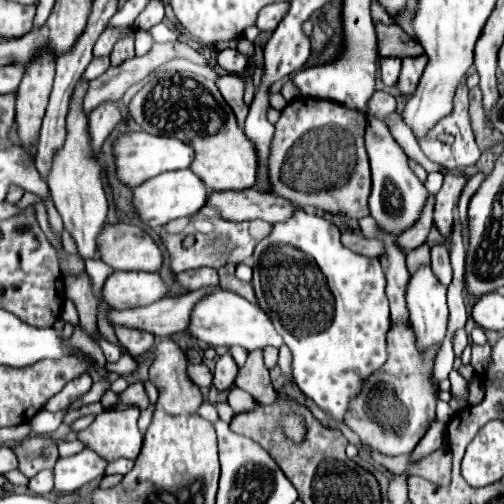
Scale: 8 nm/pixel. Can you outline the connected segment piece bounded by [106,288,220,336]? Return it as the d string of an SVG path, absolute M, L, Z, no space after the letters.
M220 288L186 292L186 294L180 294L180 296L174 296L174 298L162 298L160 302L152 302L148 306L138 306L138 308L132 308L132 310L114 310L114 308L110 308L106 312L106 318L108 318L110 326L128 326L128 328L136 328L136 330L146 330L146 332L152 332L154 336L172 336L172 334L178 334L178 332L184 332L186 330L186 326L190 322L192 306L204 294L214 292L214 290L220 290Z

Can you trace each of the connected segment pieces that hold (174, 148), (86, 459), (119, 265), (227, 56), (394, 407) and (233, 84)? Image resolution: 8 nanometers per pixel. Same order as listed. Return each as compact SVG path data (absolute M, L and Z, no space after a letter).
M120 132L114 142L114 160L116 160L116 176L128 188L140 186L142 182L170 170L188 168L192 162L192 148L176 138L152 136L148 132Z
M82 450L80 454L60 458L54 466L54 486L58 492L76 492L94 478L104 476L104 462L92 450Z
M124 222L104 224L98 234L98 256L112 270L156 272L162 266L162 254L156 242L140 226Z
M224 48L220 54L218 54L218 64L224 68L224 70L230 70L230 72L236 72L236 74L242 74L248 60L244 54L240 54L236 48Z
M392 324L386 338L388 360L380 370L366 378L360 392L350 400L346 424L352 432L358 434L362 442L374 450L388 456L400 456L410 454L434 422L438 386L432 376L432 366L438 348L432 346L422 352L416 346L416 336L410 324Z
M224 76L224 78L218 78L218 88L220 88L224 100L228 102L228 106L232 108L232 112L236 114L238 126L242 128L244 126L244 120L246 120L246 114L248 114L248 106L242 100L242 96L244 96L242 78L240 76Z

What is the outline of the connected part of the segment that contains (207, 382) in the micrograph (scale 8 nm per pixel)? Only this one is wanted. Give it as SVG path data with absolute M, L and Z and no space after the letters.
M188 364L188 376L200 388L210 388L212 386L212 374L206 368L206 364Z

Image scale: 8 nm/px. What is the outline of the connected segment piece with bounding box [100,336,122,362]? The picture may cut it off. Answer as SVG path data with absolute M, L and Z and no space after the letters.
M100 336L100 348L102 348L102 352L104 352L104 356L106 356L108 362L116 362L116 360L122 356L120 346L114 346L114 344L106 342L102 336Z

